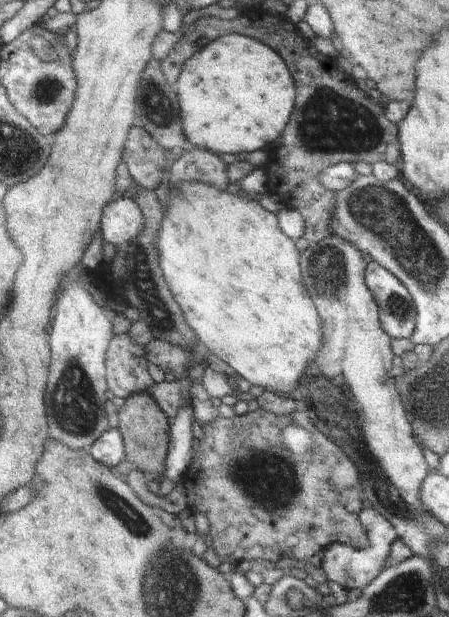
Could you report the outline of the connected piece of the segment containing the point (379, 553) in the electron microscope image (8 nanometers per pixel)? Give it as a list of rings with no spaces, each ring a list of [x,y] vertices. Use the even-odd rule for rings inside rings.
[[[365,507],[359,514],[359,517],[360,524],[366,531],[368,545],[359,549],[334,541],[323,550],[323,558],[321,560],[321,567],[325,571],[329,582],[345,591],[352,588],[362,589],[370,582],[373,582],[385,569],[384,565],[386,564],[391,544],[398,539],[397,532],[393,529],[393,526],[372,507]]]

